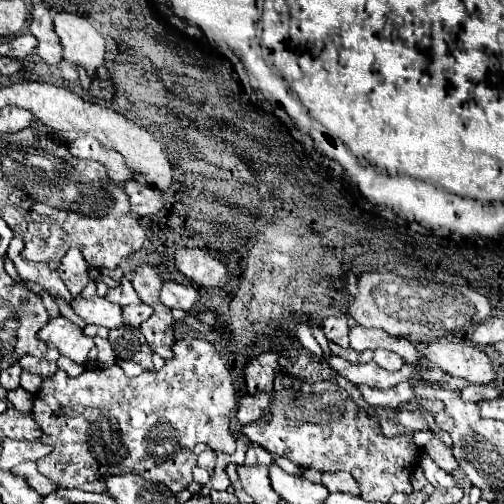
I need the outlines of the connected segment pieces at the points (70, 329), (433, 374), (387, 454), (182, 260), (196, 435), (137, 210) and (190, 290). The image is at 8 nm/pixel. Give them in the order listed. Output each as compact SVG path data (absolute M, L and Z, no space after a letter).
M63 316L49 320L47 326L39 330L39 338L47 346L55 346L61 356L71 358L75 364L85 364L89 360L91 348L95 346L93 338L85 336L79 326Z
M329 356L327 358L331 368L345 376L347 380L353 378L355 384L366 385L371 388L391 388L399 382L411 382L411 380L447 380L449 374L445 374L441 368L427 368L419 372L415 366L405 364L401 370L389 371L379 366L372 360L366 364L351 364L345 358Z
M333 380L317 384L303 382L301 388L275 392L271 396L269 422L255 422L241 428L255 444L261 444L271 454L283 456L301 468L319 472L349 472L367 500L387 502L395 492L411 492L409 476L417 468L419 450L413 446L411 434L387 438L377 426L377 418L365 418L349 394Z
M177 248L175 266L203 288L221 288L229 280L227 268L199 248Z
M183 338L183 340L177 340L173 344L173 358L165 360L163 368L159 372L143 372L135 378L129 378L121 366L111 366L111 368L93 368L93 370L85 370L83 374L75 376L75 378L69 378L63 370L57 370L51 378L45 378L43 380L43 386L41 386L41 392L37 392L33 396L33 412L31 416L35 418L35 422L39 424L41 428L41 442L53 446L53 452L47 454L45 458L39 458L37 460L37 468L43 476L47 476L51 482L57 482L59 488L77 488L77 490L85 490L85 492L105 492L105 484L97 484L97 474L99 476L107 476L107 474L125 474L125 472L133 472L133 474L139 474L139 476L145 476L149 480L155 480L155 482L161 482L165 484L173 494L185 490L189 486L189 482L193 482L193 476L191 476L191 470L195 468L195 462L197 462L197 456L193 452L193 448L199 444L199 442L205 442L209 444L211 448L217 448L217 452L235 452L235 438L229 430L231 426L231 416L235 414L237 410L237 390L233 386L233 378L229 374L229 366L225 364L225 360L221 358L221 354L215 350L213 344L209 344L207 340L197 340L197 338Z
M129 180L121 186L129 196L133 216L151 216L165 206L163 196L155 188L145 188L145 184L139 184L137 180Z
M165 282L163 284L161 302L165 302L165 306L169 306L169 308L181 308L181 310L189 312L199 300L201 300L199 290L195 290L193 286L179 284L179 282Z

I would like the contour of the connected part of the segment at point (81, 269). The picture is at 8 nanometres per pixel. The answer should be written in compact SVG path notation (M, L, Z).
M71 248L63 260L61 266L57 268L57 274L61 276L61 280L65 282L65 286L69 288L69 292L73 296L79 296L81 290L89 284L89 268L81 256L81 252L77 248Z

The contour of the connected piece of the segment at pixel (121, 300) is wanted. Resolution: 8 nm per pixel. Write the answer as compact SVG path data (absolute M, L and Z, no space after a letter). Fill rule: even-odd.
M127 278L121 280L121 286L119 288L109 288L109 294L107 294L107 300L113 302L113 304L119 304L119 306L127 306L127 304L139 304L139 296L135 294L135 288L131 286L131 282Z

